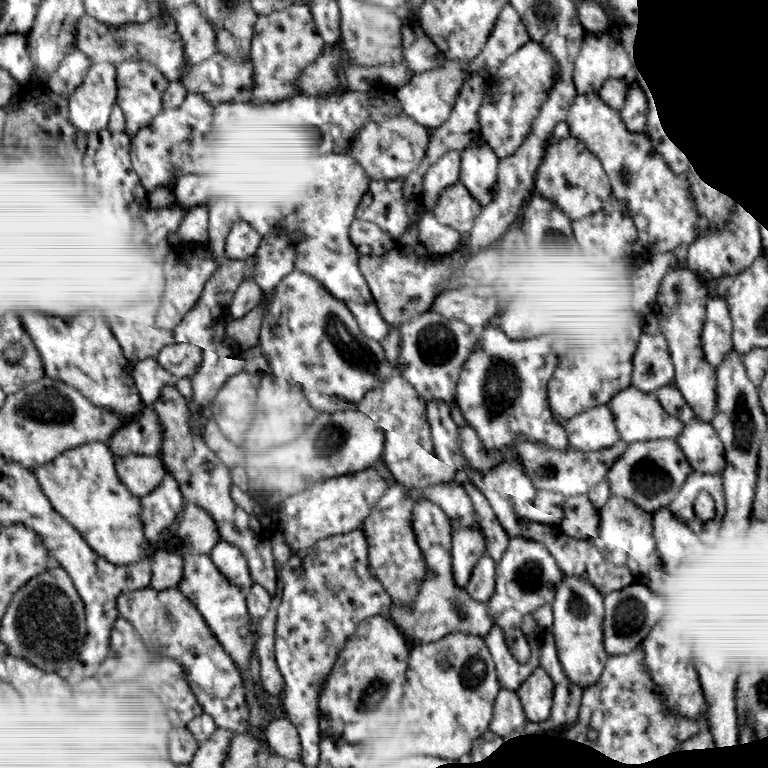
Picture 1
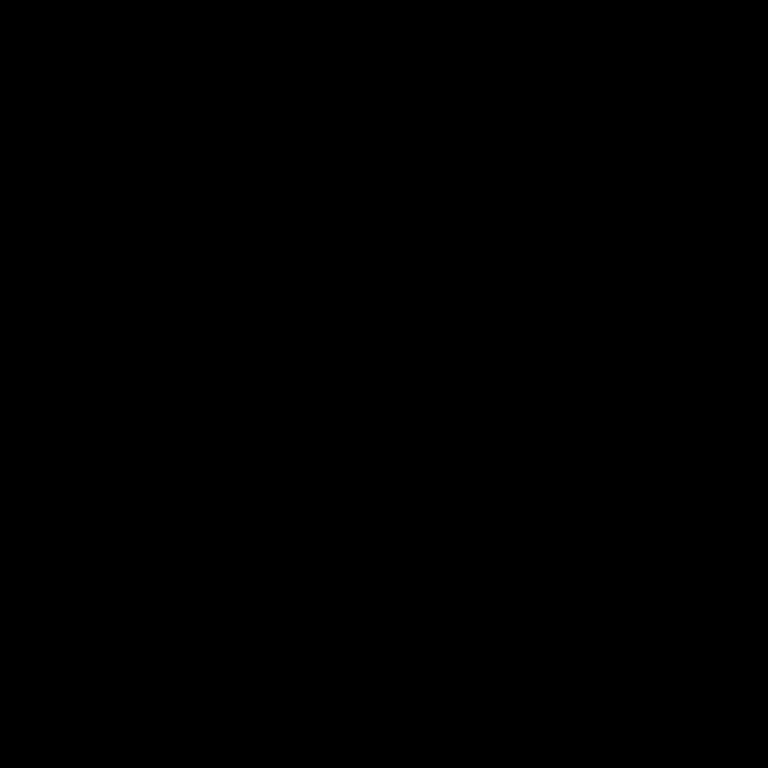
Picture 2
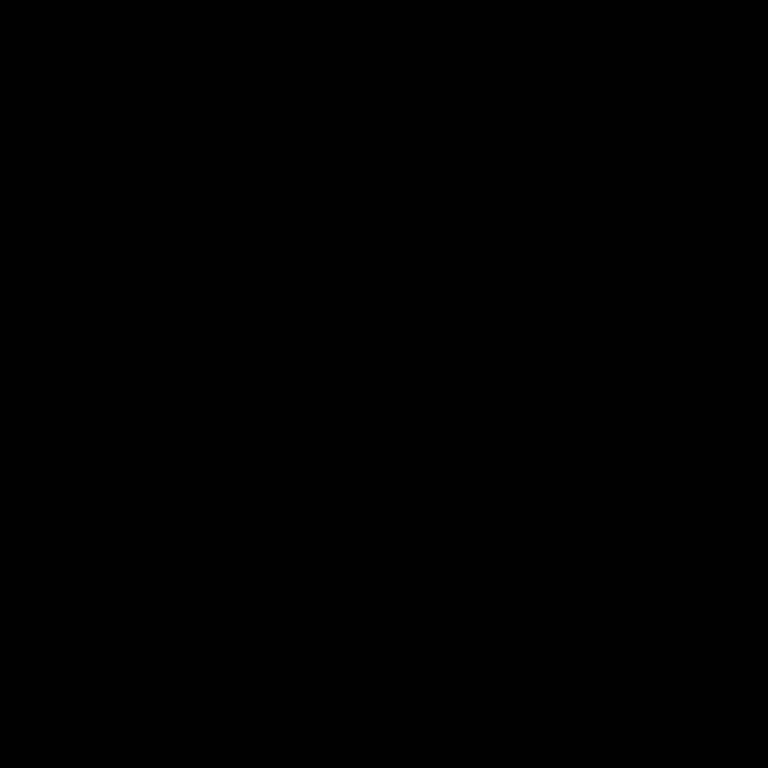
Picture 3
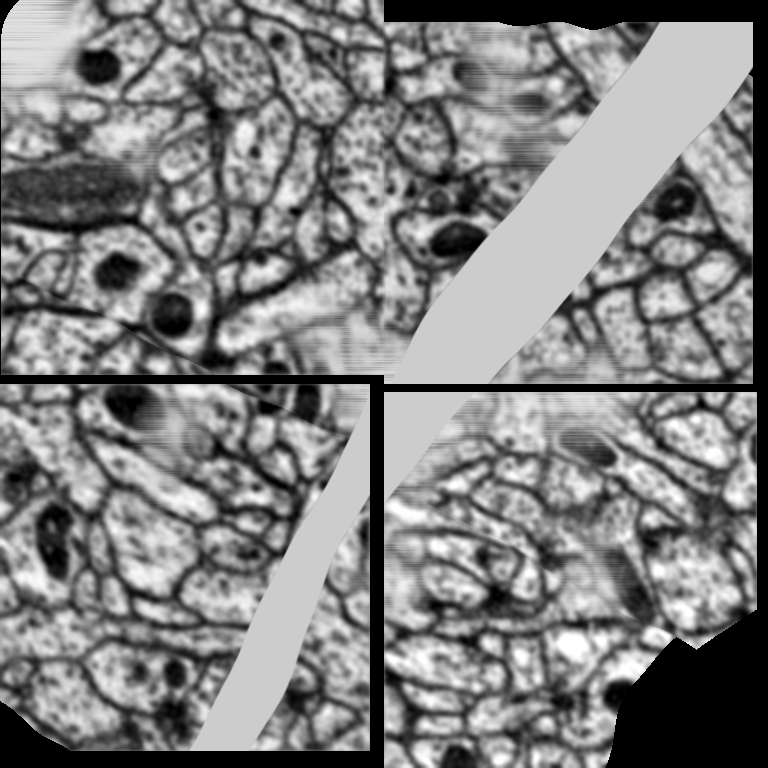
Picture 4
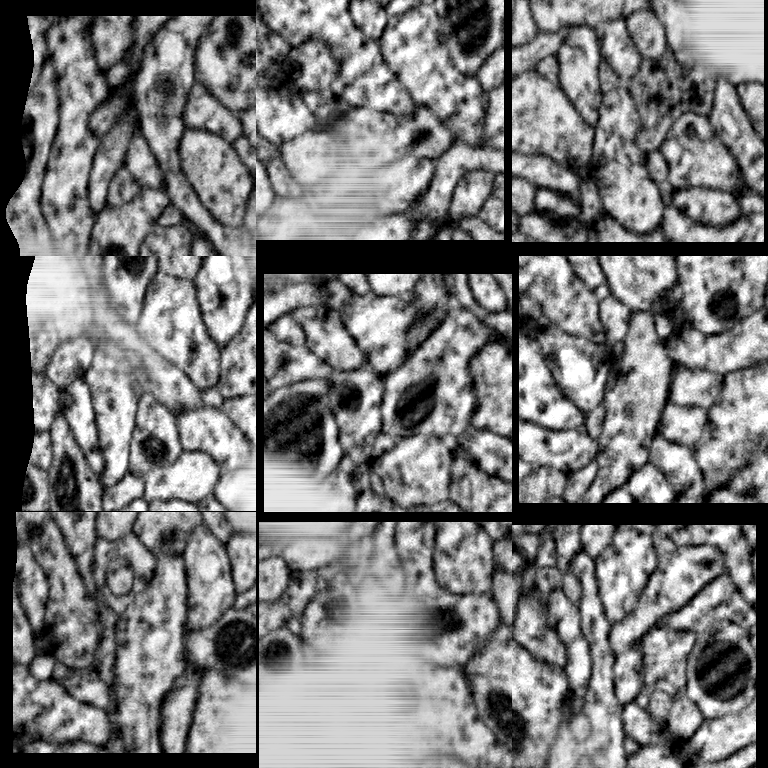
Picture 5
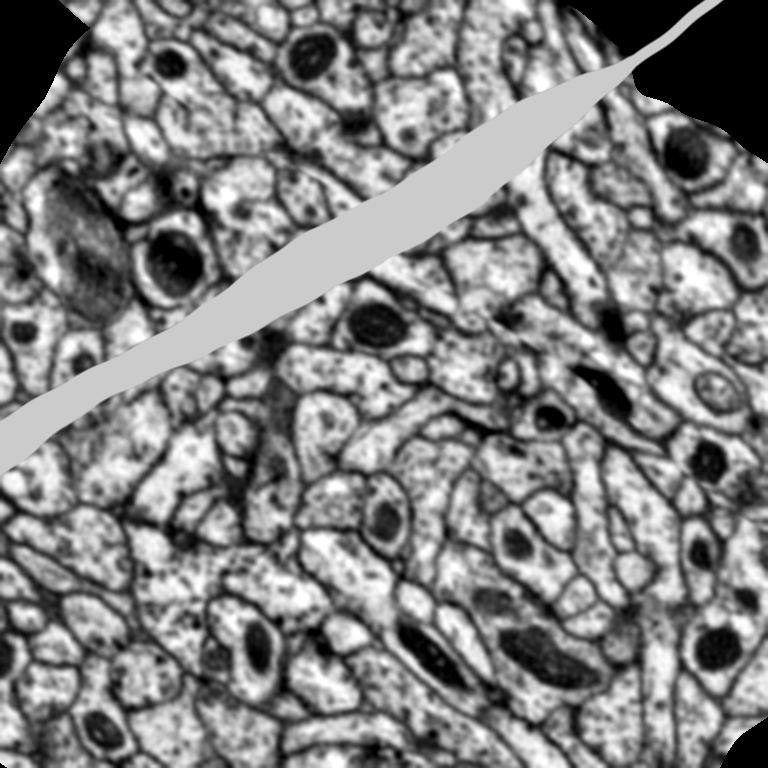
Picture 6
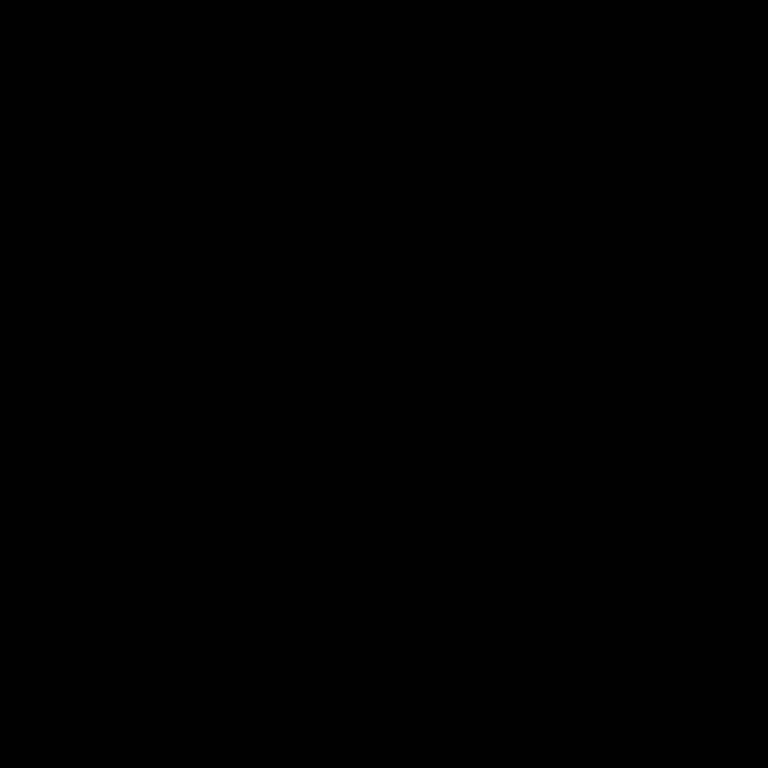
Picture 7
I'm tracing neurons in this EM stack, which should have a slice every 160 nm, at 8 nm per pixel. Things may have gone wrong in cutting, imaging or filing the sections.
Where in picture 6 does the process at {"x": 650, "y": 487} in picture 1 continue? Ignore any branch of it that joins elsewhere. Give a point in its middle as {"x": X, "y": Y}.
{"x": 55, "y": 644}

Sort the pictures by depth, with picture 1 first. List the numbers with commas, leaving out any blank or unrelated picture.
1, 5, 4, 6

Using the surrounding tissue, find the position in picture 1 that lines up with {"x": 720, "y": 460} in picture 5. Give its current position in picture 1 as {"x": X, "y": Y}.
{"x": 118, "y": 524}

